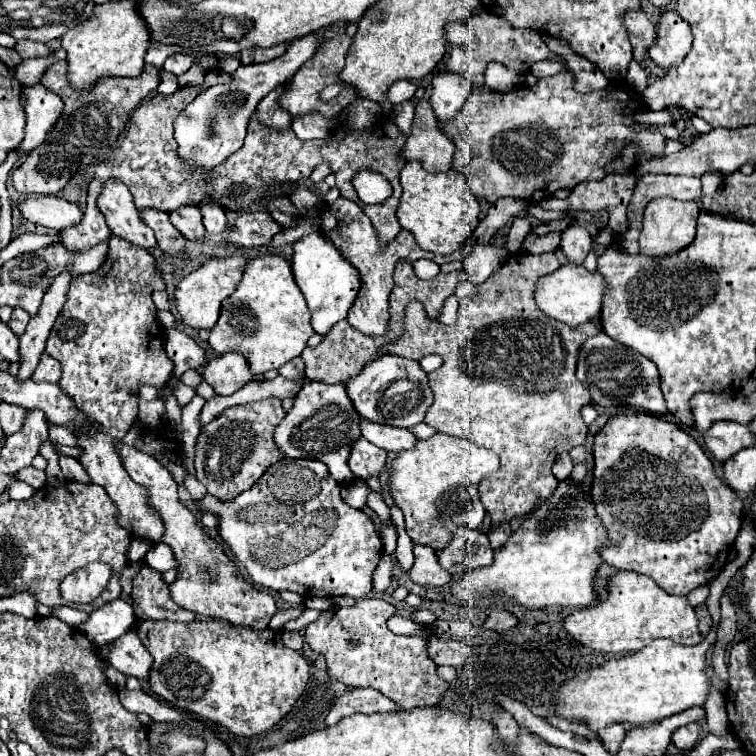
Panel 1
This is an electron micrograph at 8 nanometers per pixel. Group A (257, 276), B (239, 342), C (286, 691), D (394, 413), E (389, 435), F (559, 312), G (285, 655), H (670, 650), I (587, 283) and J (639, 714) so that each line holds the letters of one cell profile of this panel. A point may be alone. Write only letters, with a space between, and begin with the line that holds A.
A B
C G
D
E
F I
H J

